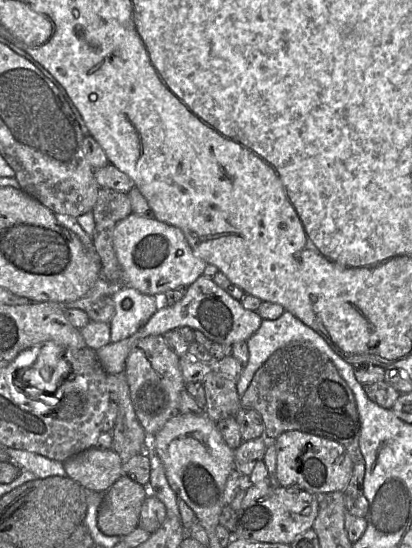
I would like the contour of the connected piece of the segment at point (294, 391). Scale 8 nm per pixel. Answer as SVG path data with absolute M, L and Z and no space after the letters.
M292 341L277 349L257 369L240 401L243 408L254 409L261 415L267 437L276 439L283 432L298 430L340 443L352 461L352 476L343 490L346 510L355 517L366 516L368 501L363 491L365 461L359 446L361 425L355 397L337 367L325 354L308 341Z

